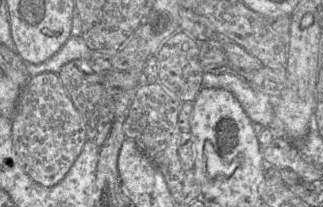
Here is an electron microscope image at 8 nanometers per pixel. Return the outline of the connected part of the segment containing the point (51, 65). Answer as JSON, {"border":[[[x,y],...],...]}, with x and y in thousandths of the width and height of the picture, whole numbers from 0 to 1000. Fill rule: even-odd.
{"border":[[[220,174],[189,237],[149,290],[124,309],[80,300],[80,333],[93,372],[127,353],[173,353],[207,304],[232,285],[276,290],[285,242],[266,217],[254,179]]]}

